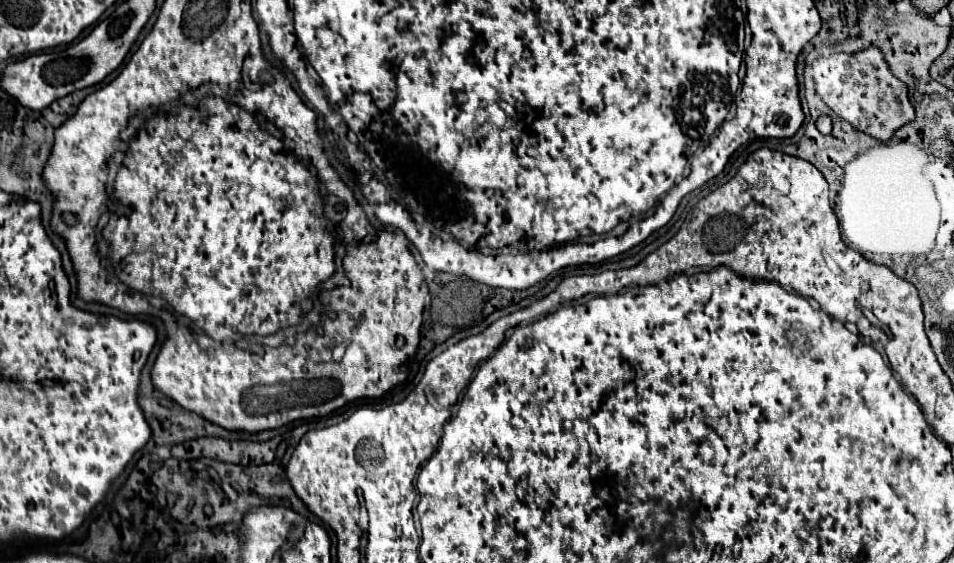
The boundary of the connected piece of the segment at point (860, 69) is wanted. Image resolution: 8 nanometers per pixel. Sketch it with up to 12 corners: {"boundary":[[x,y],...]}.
{"boundary":[[878,47],[814,63],[818,95],[888,141],[914,119]]}

